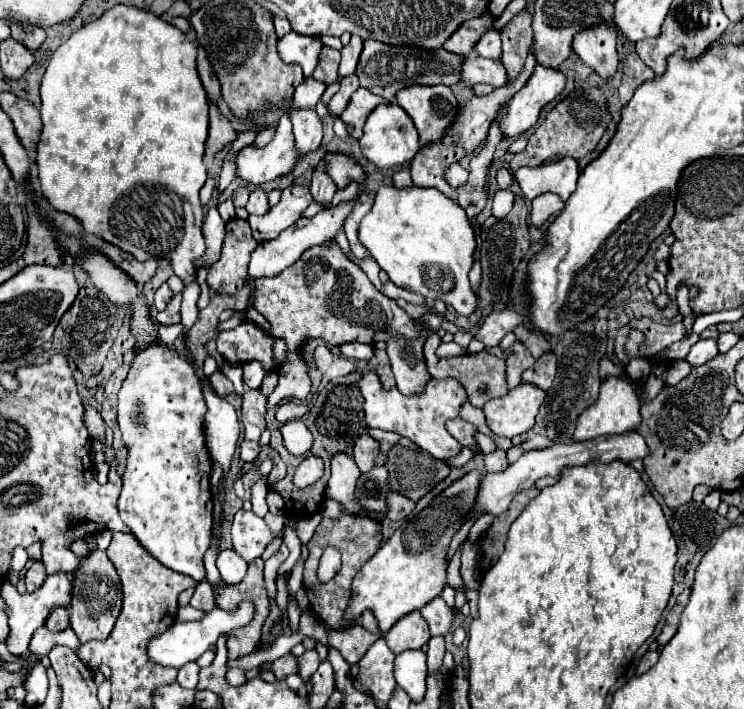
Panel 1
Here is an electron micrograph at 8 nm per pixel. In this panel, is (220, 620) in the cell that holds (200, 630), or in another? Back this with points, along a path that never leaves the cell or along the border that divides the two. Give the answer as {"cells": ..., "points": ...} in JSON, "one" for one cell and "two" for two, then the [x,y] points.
{"cells":"one","points":[[210,623]]}

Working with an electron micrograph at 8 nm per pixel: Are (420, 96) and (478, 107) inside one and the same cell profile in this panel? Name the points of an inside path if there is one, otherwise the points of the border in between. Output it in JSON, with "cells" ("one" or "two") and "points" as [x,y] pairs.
{"cells":"two","points":[[421,147],[427,147],[432,145],[432,143],[440,142],[444,138],[446,131],[459,115],[459,104]]}

